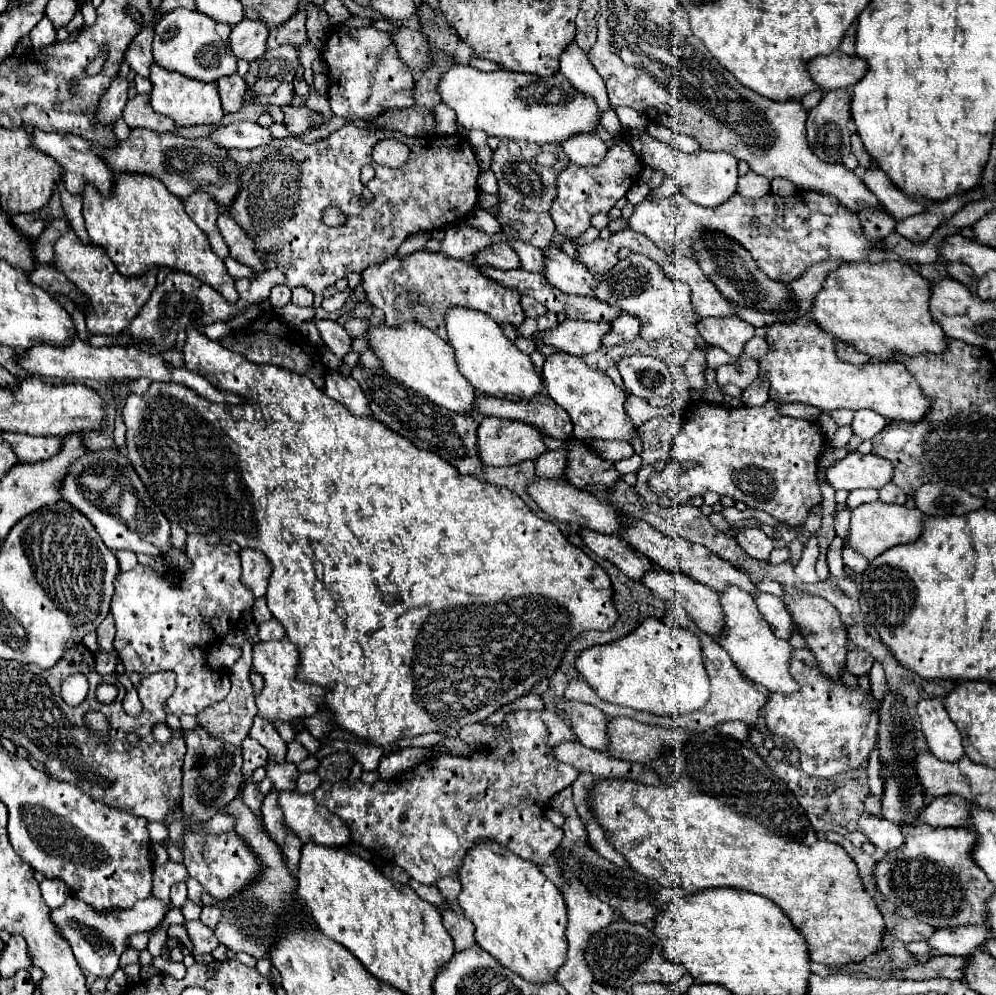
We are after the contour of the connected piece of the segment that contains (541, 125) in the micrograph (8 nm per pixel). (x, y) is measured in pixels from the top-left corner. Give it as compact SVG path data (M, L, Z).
M453 62L439 78L441 102L457 114L457 124L465 130L483 130L487 136L515 138L529 142L563 142L579 132L593 132L601 112L591 98L573 90L561 72L549 78L523 72L481 72L469 64Z

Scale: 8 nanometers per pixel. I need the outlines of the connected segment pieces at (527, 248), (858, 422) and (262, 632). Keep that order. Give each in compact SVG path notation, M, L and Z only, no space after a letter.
M501 234L497 240L507 240L513 250L517 252L519 256L519 268L521 270L529 270L529 272L543 272L543 250L531 246L531 244L525 244L521 240L513 240L513 238L507 238L505 234Z
M859 410L855 412L855 420L853 420L853 432L857 436L861 436L863 440L871 440L877 432L881 432L887 424L887 418L883 418L881 414L873 412L873 410Z
M273 617L271 622L265 622L258 627L258 638L260 641L279 640L285 636L285 629Z

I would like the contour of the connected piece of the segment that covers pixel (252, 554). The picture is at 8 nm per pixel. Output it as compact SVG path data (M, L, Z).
M243 548L239 552L241 556L241 582L253 592L255 600L265 596L267 590L267 580L271 574L271 566L269 562L263 558L263 554L259 554L259 550L251 550L251 548Z

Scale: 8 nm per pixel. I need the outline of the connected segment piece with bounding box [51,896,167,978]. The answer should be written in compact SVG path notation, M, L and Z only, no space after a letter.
M69 896L63 906L51 910L51 920L53 920L59 936L69 942L69 946L85 974L111 978L113 972L119 968L119 958L121 958L123 950L129 946L129 938L133 934L153 930L163 920L165 914L167 914L167 906L153 896L143 902L137 902L129 910L109 910L109 912L99 912L99 910L91 908L89 904L81 902L79 898Z

